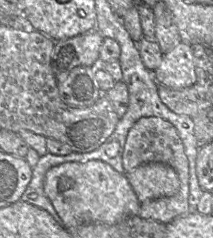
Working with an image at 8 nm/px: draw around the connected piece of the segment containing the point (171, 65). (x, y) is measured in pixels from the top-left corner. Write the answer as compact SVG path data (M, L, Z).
M180 41L162 55L160 64L152 73L159 84L170 89L192 86L196 82L193 46Z

